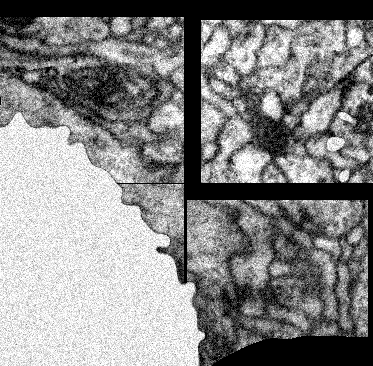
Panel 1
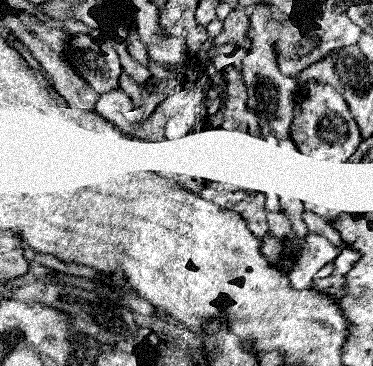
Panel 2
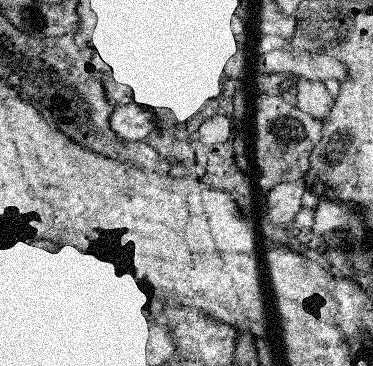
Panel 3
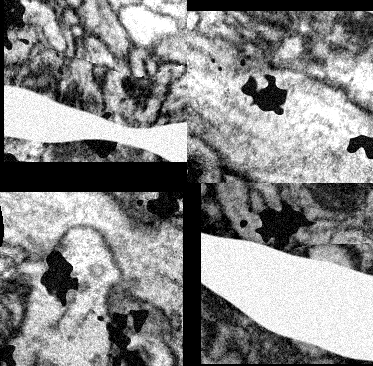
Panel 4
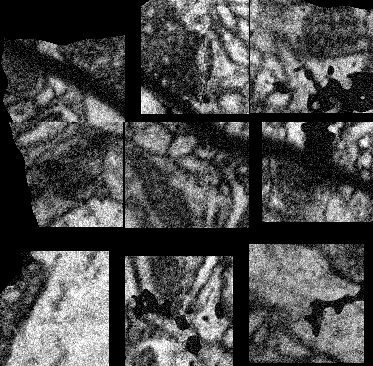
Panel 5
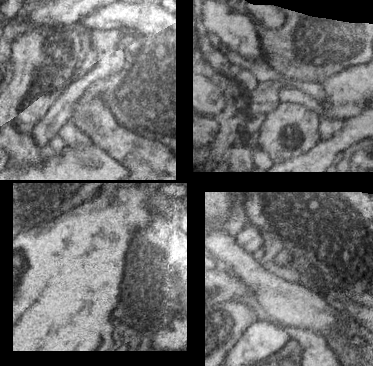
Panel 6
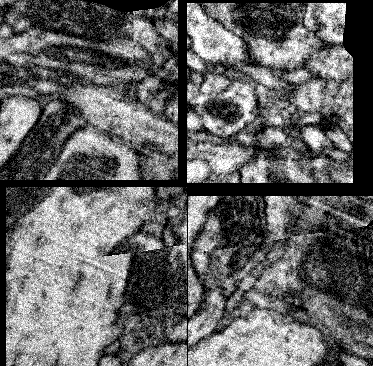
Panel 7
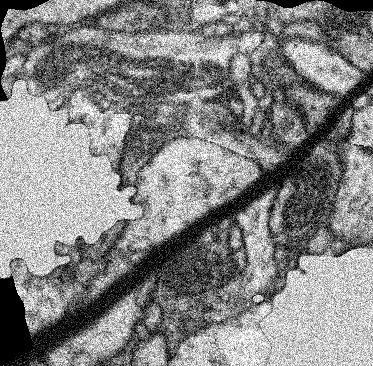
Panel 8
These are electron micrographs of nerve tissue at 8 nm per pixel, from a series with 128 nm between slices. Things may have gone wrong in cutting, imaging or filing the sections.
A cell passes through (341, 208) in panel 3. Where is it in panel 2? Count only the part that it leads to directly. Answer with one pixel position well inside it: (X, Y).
(344, 260)

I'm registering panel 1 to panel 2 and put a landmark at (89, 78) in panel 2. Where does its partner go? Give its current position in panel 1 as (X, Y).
(128, 95)

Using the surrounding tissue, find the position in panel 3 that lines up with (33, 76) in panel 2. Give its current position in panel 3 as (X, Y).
(42, 121)

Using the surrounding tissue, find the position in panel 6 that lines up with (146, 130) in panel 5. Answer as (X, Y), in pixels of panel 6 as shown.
(314, 359)

